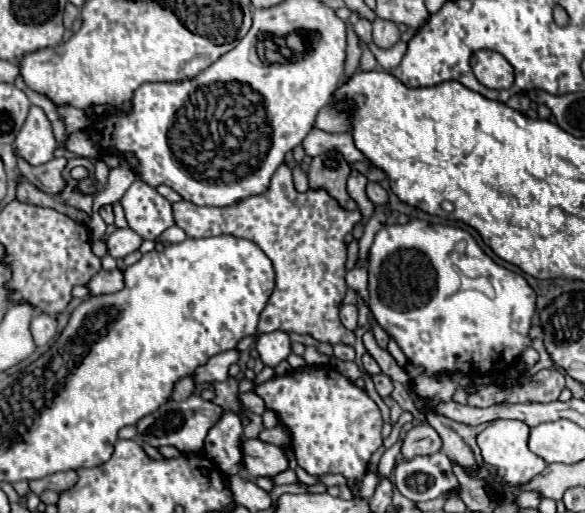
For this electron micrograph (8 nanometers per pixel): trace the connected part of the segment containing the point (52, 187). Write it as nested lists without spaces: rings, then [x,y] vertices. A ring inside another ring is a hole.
[[[17,157],[17,167],[23,173],[23,177],[27,177],[27,181],[31,181],[37,189],[49,193],[49,195],[57,195],[61,193],[61,189],[65,187],[65,181],[61,177],[61,171],[65,167],[65,157],[55,157],[49,163],[43,165],[29,165],[23,157]]]

